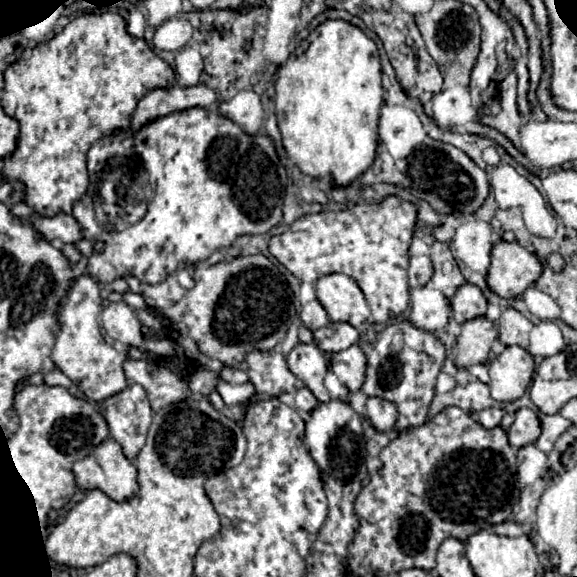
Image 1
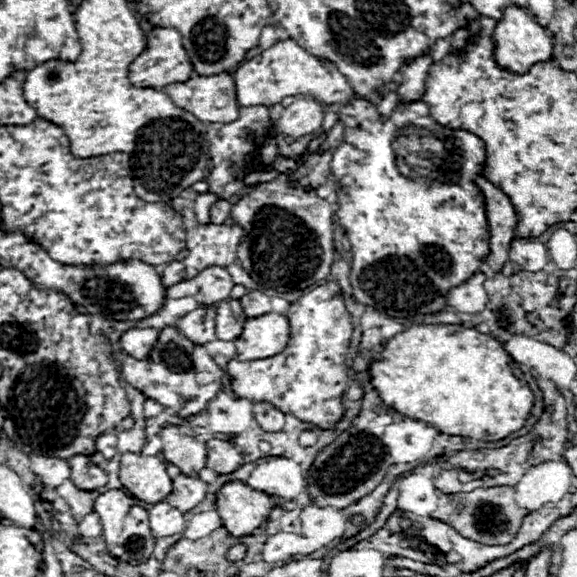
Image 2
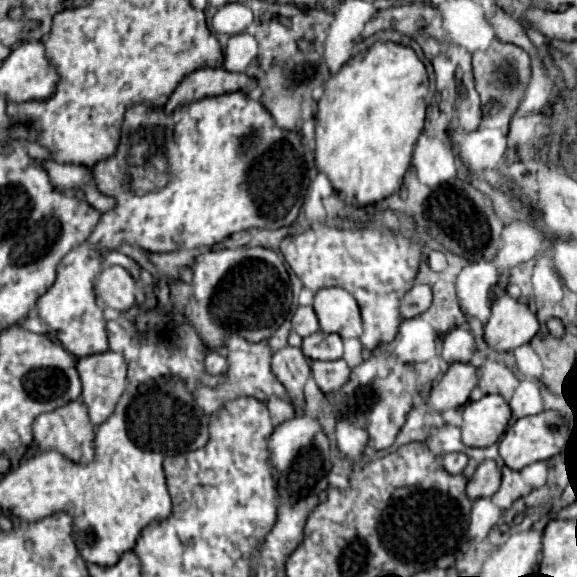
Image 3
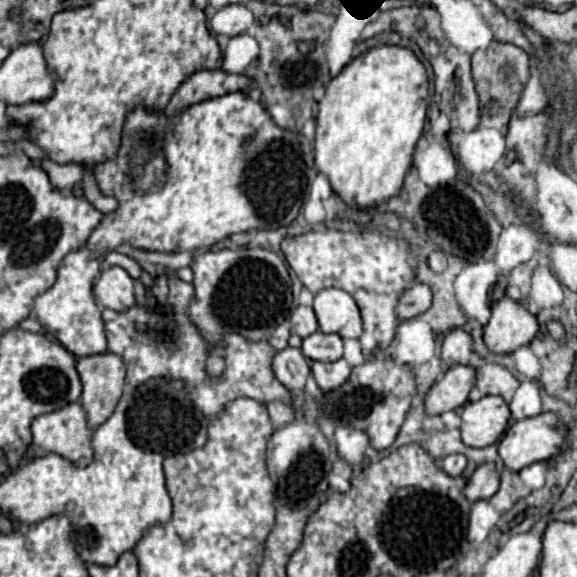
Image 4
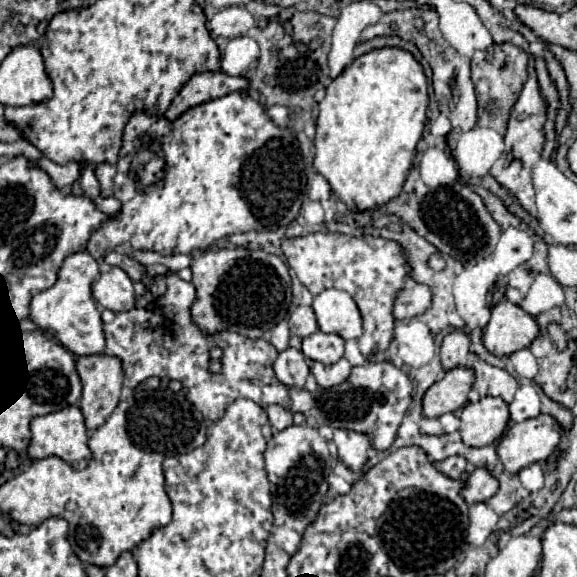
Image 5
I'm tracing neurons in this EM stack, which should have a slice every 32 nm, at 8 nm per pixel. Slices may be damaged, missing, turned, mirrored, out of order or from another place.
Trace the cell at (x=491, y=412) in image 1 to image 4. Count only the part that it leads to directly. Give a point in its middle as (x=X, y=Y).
(x=454, y=465)

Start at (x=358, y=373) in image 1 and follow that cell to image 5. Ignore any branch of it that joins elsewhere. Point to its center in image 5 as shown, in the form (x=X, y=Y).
(x=327, y=376)

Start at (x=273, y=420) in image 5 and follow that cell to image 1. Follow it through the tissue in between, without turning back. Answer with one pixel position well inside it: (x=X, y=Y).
(x=304, y=400)

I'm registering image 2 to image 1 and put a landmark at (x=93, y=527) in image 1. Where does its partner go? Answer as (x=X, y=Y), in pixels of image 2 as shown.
(x=114, y=34)

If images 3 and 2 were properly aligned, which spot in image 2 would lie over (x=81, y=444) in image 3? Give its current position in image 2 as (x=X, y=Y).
(x=146, y=72)

